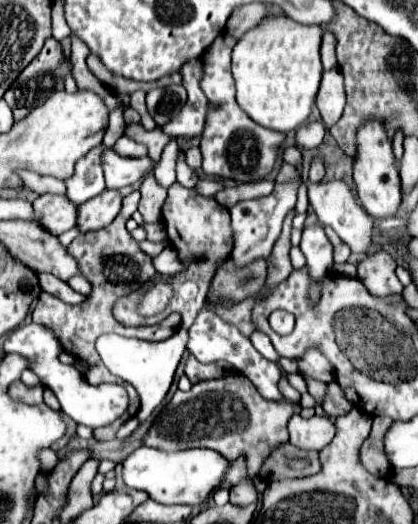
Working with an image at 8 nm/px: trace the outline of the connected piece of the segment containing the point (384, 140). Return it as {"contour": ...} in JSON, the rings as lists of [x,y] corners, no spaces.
{"contour":[[[367,119],[357,131],[357,151],[353,157],[353,179],[357,185],[357,193],[361,205],[375,219],[385,219],[395,215],[401,203],[401,179],[397,159],[393,155],[391,137],[385,131],[385,123],[381,119]]]}

